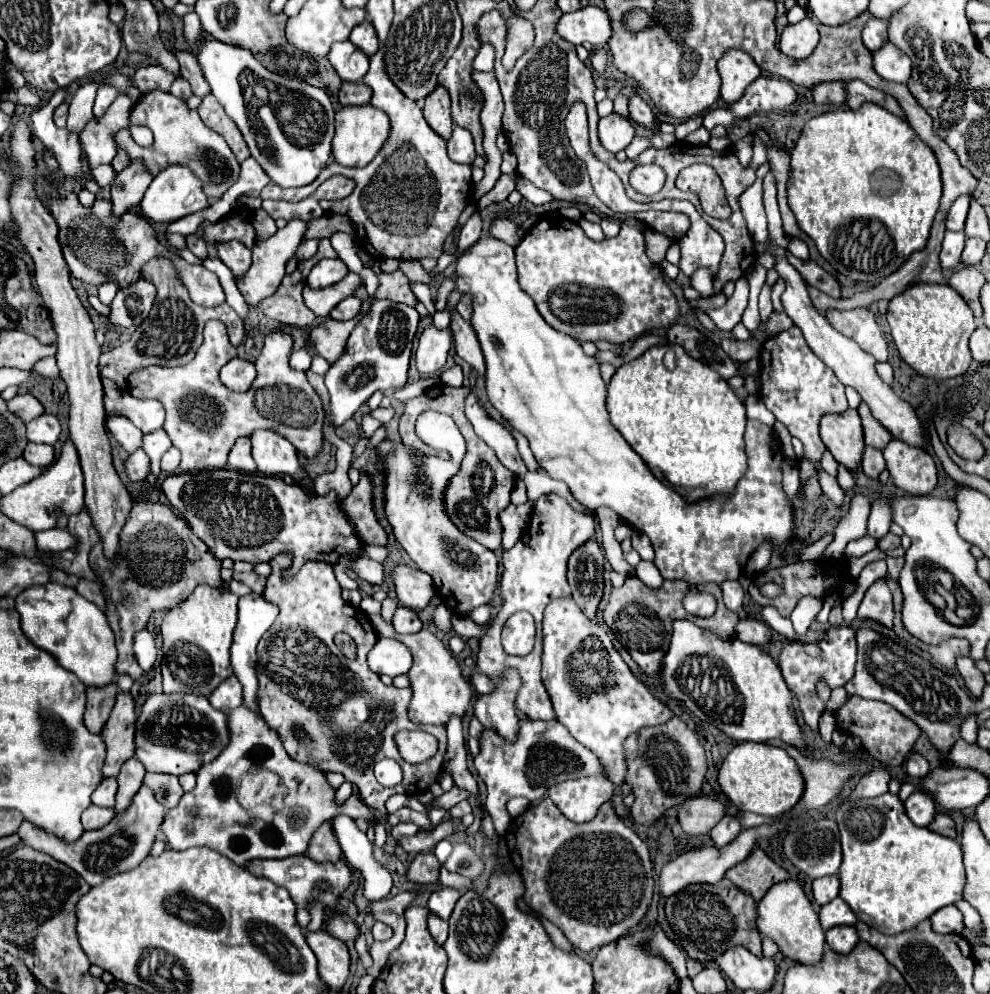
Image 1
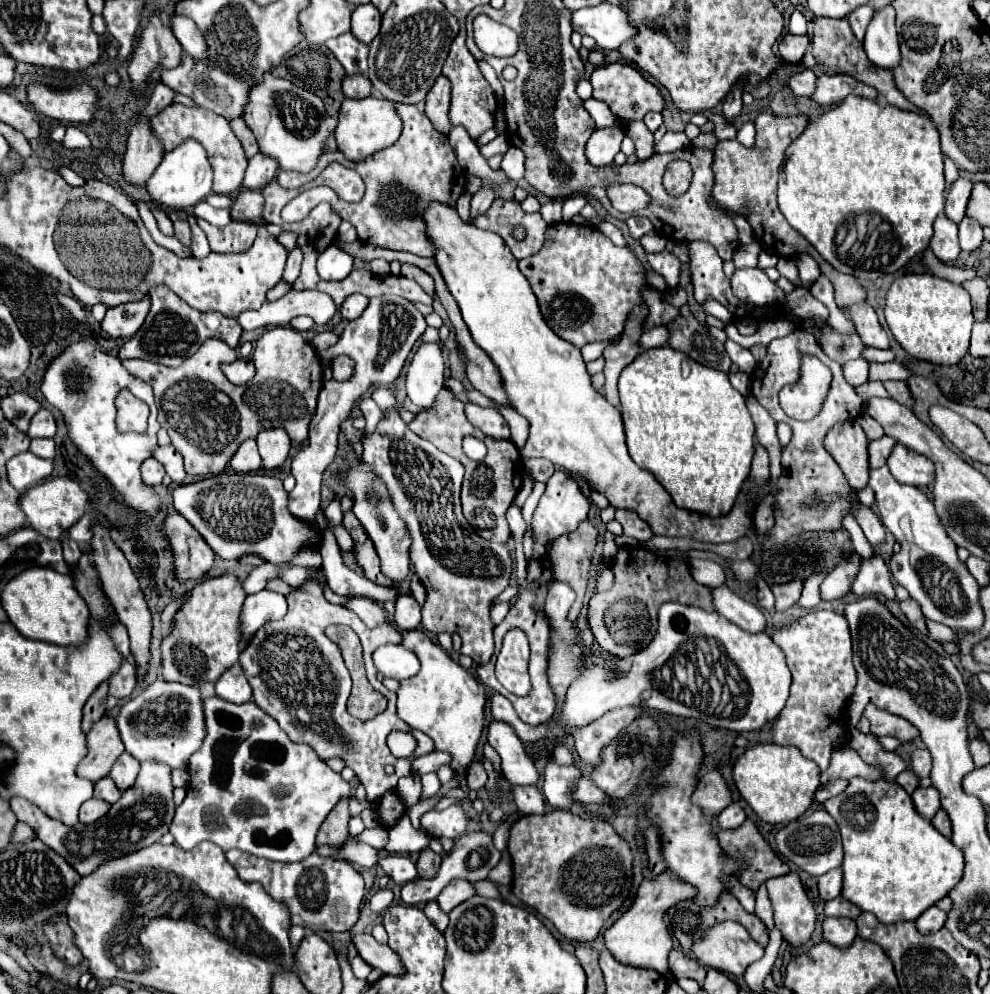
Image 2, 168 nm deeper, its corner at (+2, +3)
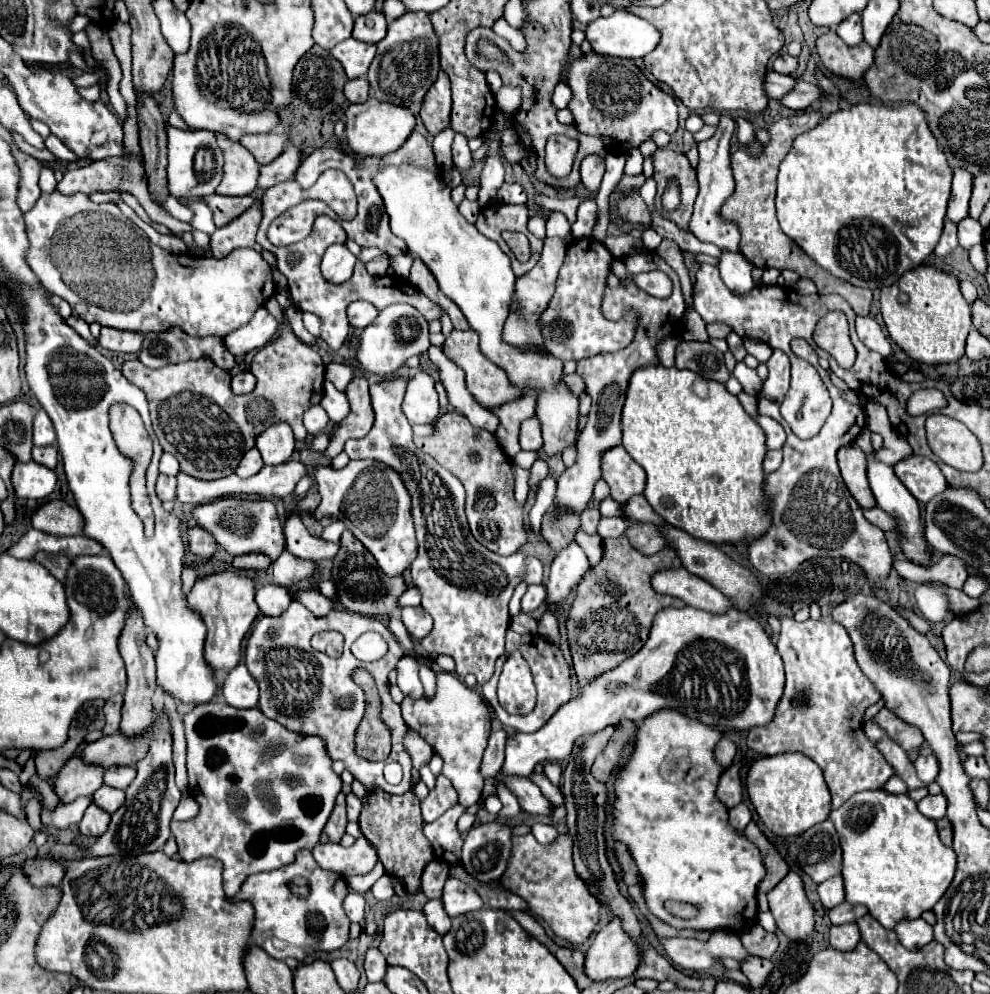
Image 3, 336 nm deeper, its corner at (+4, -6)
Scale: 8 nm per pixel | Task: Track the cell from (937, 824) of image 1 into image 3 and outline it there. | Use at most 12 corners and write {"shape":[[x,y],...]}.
{"shape":[[947,818],[937,820],[939,838],[945,846],[951,846],[953,832]]}

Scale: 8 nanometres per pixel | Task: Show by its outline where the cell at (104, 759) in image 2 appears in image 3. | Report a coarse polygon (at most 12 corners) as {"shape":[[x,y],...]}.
{"shape":[[73,756],[57,774],[63,802],[91,796],[103,784],[101,766]]}

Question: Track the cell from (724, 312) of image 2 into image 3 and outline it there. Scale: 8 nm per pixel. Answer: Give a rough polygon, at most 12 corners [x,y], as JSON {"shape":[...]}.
{"shape":[[729,334],[729,352],[737,358],[745,358],[745,348],[741,336]]}

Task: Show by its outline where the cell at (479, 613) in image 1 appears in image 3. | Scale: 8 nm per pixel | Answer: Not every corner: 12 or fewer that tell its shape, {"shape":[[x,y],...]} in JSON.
{"shape":[[528,585],[522,611],[532,614],[544,602],[542,585]]}

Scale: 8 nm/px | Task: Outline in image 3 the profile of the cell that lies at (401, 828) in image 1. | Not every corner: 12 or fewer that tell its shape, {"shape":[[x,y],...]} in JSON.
{"shape":[[455,804],[423,826],[435,856],[459,862],[463,840],[457,820],[465,808]]}

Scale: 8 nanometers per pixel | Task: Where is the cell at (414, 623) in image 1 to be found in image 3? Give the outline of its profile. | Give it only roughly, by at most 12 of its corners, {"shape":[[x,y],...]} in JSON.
{"shape":[[421,606],[401,608],[407,632],[417,640],[433,626],[431,616]]}

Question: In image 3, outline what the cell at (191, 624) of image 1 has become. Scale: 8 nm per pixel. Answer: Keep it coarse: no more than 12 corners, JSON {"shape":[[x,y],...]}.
{"shape":[[235,572],[187,596],[207,626],[205,662],[233,670],[259,616],[255,584]]}

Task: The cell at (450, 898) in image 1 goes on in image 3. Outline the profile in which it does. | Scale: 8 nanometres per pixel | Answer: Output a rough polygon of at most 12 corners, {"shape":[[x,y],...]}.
{"shape":[[457,878],[441,900],[449,918],[483,908],[479,894]]}

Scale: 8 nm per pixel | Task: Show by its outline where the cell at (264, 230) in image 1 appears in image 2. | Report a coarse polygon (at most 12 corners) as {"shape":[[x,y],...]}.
{"shape":[[241,189],[229,207],[231,219],[255,221],[263,217],[261,191]]}

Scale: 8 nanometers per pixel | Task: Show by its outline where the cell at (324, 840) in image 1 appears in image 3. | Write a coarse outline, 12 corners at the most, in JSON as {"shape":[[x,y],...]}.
{"shape":[[345,794],[321,834],[321,842],[339,842],[345,834]]}

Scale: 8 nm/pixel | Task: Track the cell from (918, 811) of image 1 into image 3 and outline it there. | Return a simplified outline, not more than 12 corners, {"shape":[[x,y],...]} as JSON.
{"shape":[[943,794],[917,802],[923,816],[939,820],[947,812]]}

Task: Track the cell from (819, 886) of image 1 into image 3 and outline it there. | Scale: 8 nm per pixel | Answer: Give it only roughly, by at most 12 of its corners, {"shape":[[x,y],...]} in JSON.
{"shape":[[841,876],[821,882],[821,904],[827,910],[845,902]]}

